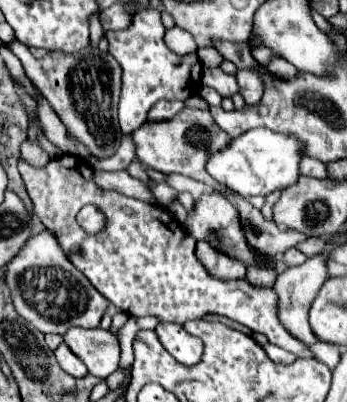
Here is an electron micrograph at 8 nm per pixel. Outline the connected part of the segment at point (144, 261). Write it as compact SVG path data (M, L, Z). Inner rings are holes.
M63 155L59 159L51 159L47 167L35 169L27 165L25 161L19 161L19 173L25 181L27 193L33 201L33 213L41 219L41 223L55 231L63 251L71 259L71 263L91 281L91 285L107 297L117 309L121 309L127 315L143 317L143 315L155 315L161 321L171 323L185 323L189 319L201 319L207 313L225 315L233 321L239 321L247 325L251 331L263 333L269 337L271 343L295 353L297 357L313 357L309 347L295 339L279 321L277 317L277 293L271 287L255 287L247 279L229 279L221 281L209 275L209 271L203 267L203 263L195 255L195 239L185 233L181 223L161 205L155 203L143 203L133 197L125 197L117 191L103 191L93 183L93 169L73 157ZM83 205L95 205L105 215L105 227L101 233L83 233L83 227L77 223L77 213Z

